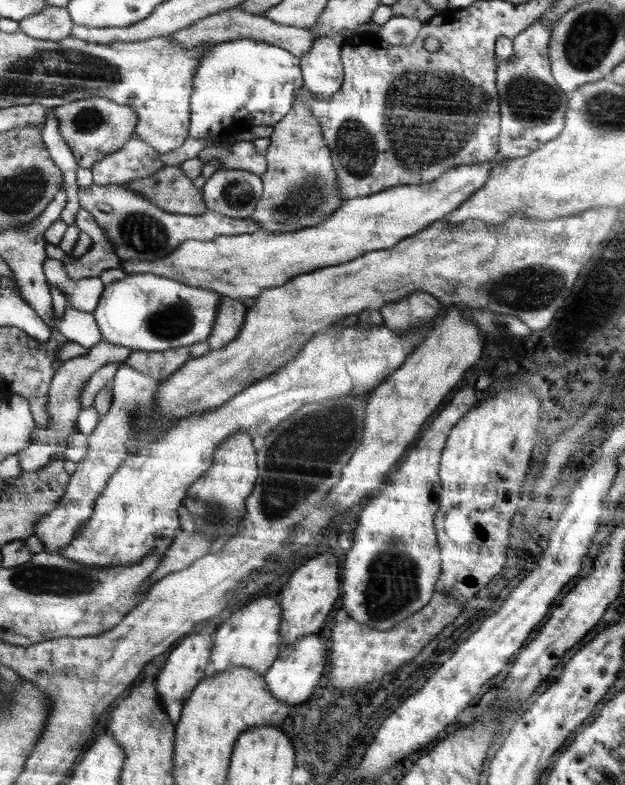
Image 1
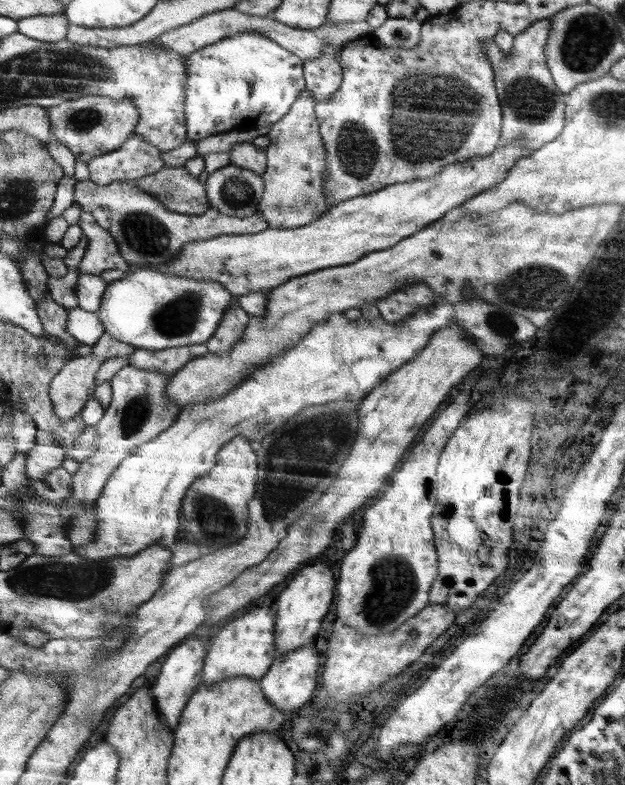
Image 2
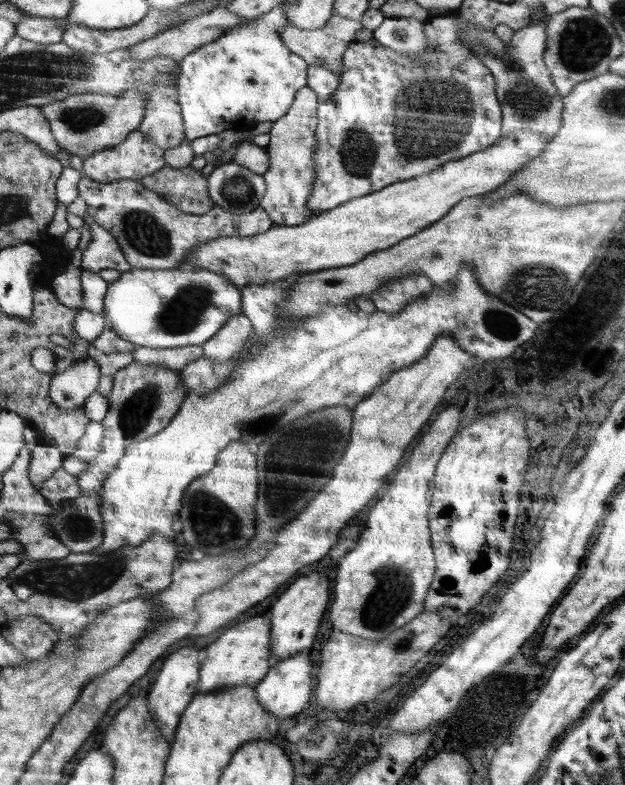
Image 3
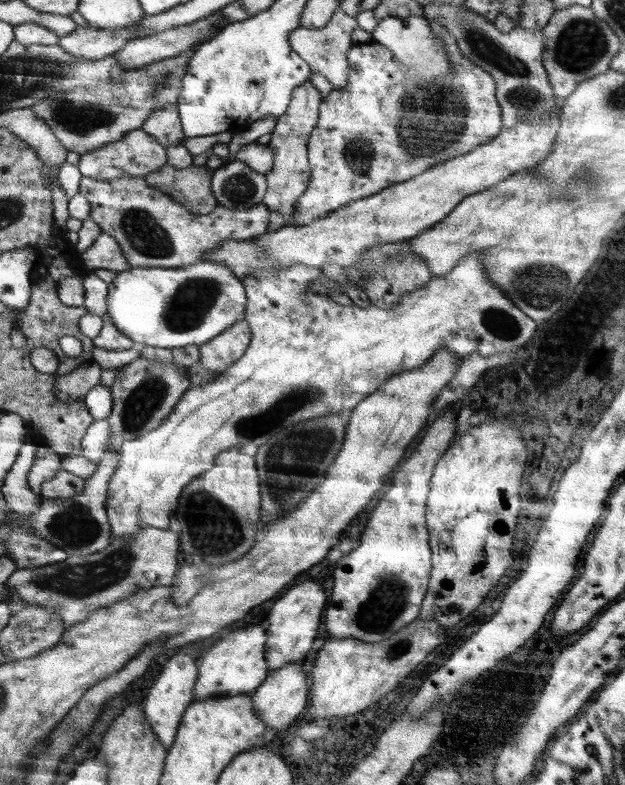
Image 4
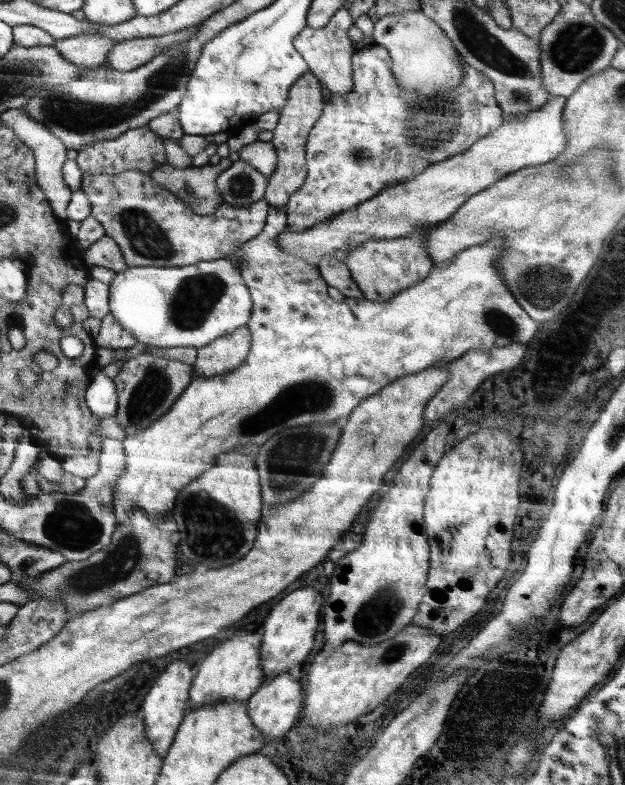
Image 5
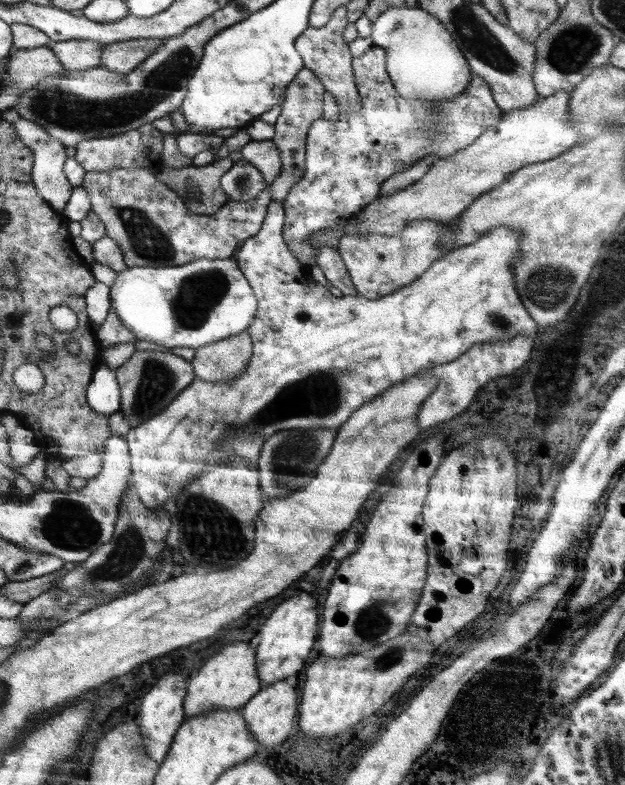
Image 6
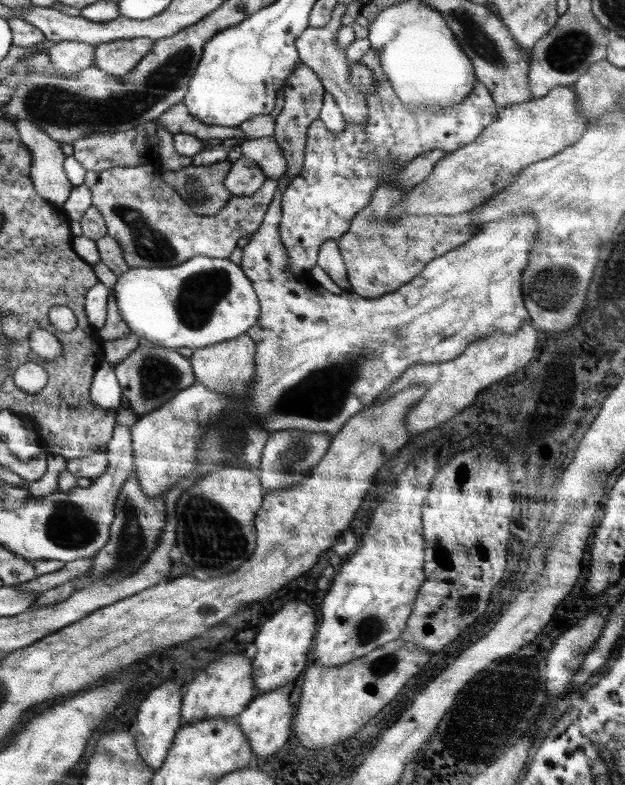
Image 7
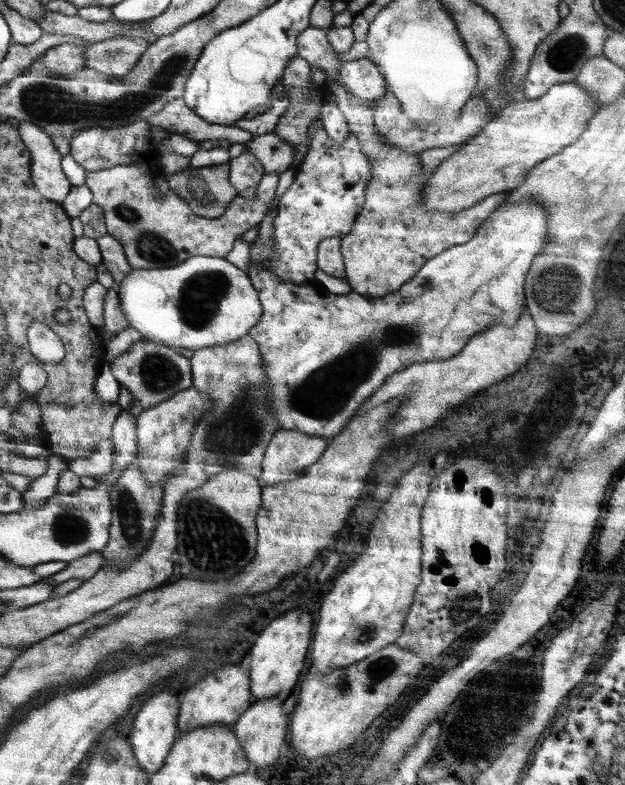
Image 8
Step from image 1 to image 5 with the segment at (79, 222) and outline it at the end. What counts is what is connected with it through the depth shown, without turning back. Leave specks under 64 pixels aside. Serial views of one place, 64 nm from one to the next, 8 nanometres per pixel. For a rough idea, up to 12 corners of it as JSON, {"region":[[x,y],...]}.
{"region":[[108,235],[83,253],[87,269],[118,273],[129,268],[118,242]]}

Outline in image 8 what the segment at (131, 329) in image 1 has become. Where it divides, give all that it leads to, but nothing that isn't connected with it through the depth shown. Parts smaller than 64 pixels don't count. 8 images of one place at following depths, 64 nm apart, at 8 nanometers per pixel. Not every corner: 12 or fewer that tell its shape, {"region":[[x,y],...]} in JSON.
{"region":[[191,256],[118,285],[142,338],[228,344],[263,311],[246,272]]}

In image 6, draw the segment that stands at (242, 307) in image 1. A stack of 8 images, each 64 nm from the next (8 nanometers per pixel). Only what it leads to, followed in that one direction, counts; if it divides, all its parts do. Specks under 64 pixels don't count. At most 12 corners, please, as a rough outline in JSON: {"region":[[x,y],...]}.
{"region":[[242,331],[195,349],[195,378],[244,372],[253,346]]}

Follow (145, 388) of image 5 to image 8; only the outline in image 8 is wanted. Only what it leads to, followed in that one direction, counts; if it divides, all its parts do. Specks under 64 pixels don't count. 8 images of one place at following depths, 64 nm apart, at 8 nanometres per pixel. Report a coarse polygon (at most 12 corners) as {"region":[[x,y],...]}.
{"region":[[142,338],[110,364],[142,411],[193,386],[190,359]]}

